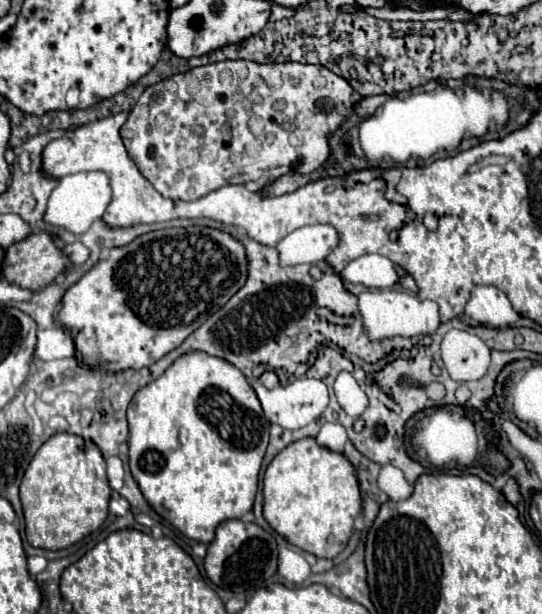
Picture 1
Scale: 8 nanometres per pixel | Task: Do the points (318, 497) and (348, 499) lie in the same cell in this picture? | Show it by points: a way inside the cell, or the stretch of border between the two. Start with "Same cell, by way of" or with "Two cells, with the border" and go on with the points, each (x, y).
Same cell, by way of (336, 493)

